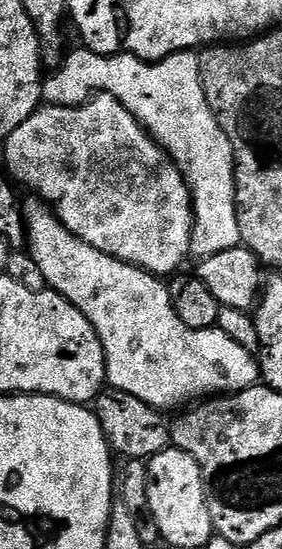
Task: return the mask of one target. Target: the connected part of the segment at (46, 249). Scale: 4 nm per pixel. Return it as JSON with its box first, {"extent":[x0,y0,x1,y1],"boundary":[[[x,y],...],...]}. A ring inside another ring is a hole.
{"extent":[21,194,260,410],"boundary":[[[33,194],[27,197],[27,200],[25,197],[21,201],[22,221],[26,223],[25,245],[30,248],[30,256],[46,283],[43,285],[72,302],[72,306],[76,306],[76,310],[80,310],[80,314],[84,314],[84,318],[92,322],[100,338],[100,346],[104,346],[106,379],[113,391],[127,392],[140,398],[140,402],[148,402],[148,406],[167,410],[166,408],[181,409],[211,394],[243,392],[259,383],[260,364],[255,353],[232,342],[232,338],[228,338],[228,334],[224,334],[217,326],[204,330],[184,326],[172,306],[169,287],[153,272],[145,272],[143,268],[126,264],[88,246],[88,242],[76,238],[72,230],[62,225],[62,219],[45,200]]]}

